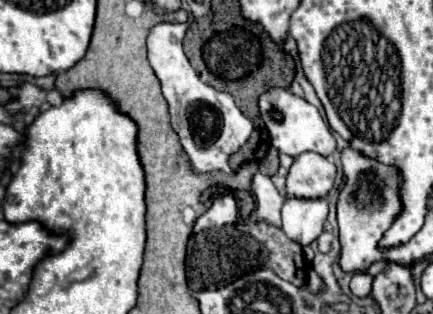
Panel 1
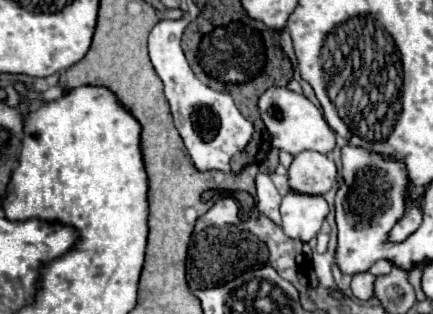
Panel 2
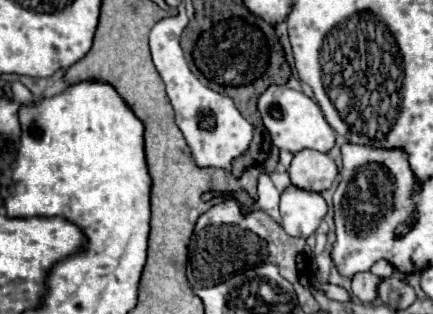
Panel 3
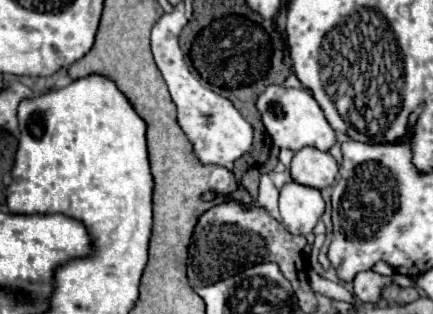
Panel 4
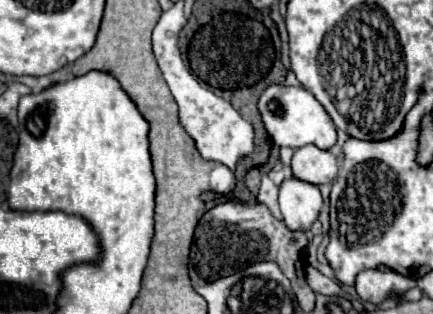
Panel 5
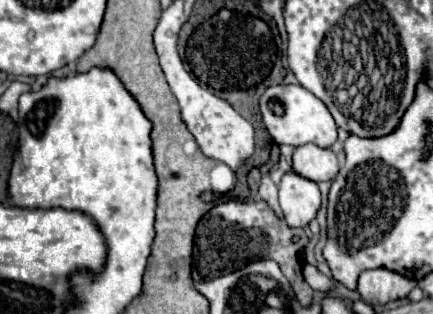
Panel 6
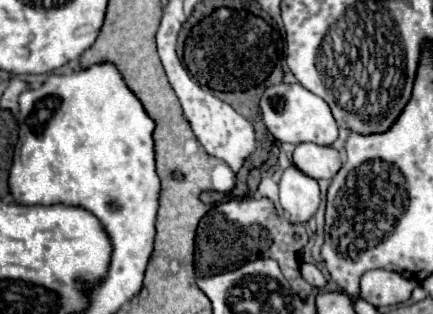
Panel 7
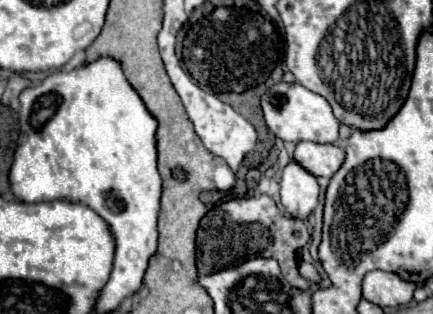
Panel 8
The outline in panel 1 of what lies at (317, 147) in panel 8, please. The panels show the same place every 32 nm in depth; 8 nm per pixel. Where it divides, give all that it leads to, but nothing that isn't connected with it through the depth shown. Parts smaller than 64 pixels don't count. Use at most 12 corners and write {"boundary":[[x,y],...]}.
{"boundary":[[316,152],[294,158],[288,196],[324,198],[336,166]]}

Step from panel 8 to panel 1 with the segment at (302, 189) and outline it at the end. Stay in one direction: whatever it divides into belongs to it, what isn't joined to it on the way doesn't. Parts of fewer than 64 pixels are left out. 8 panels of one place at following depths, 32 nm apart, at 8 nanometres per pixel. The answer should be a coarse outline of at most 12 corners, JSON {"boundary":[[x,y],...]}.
{"boundary":[[286,198],[282,230],[306,246],[320,236],[328,202]]}

